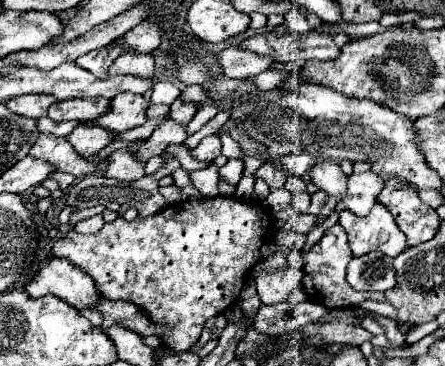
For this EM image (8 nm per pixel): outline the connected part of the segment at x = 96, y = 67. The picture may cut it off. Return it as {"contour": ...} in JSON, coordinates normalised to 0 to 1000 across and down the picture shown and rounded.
{"contour":[[[249,115],[249,120],[240,120],[240,126],[227,131],[227,137],[204,137],[204,142],[187,148],[187,153],[178,153],[169,169],[173,169],[182,186],[209,197],[213,208],[240,213],[245,180],[249,180],[254,164],[258,164],[263,153],[272,153],[276,142],[299,142],[299,137],[285,131],[285,126],[272,126],[272,120],[263,120],[263,115]]]}

